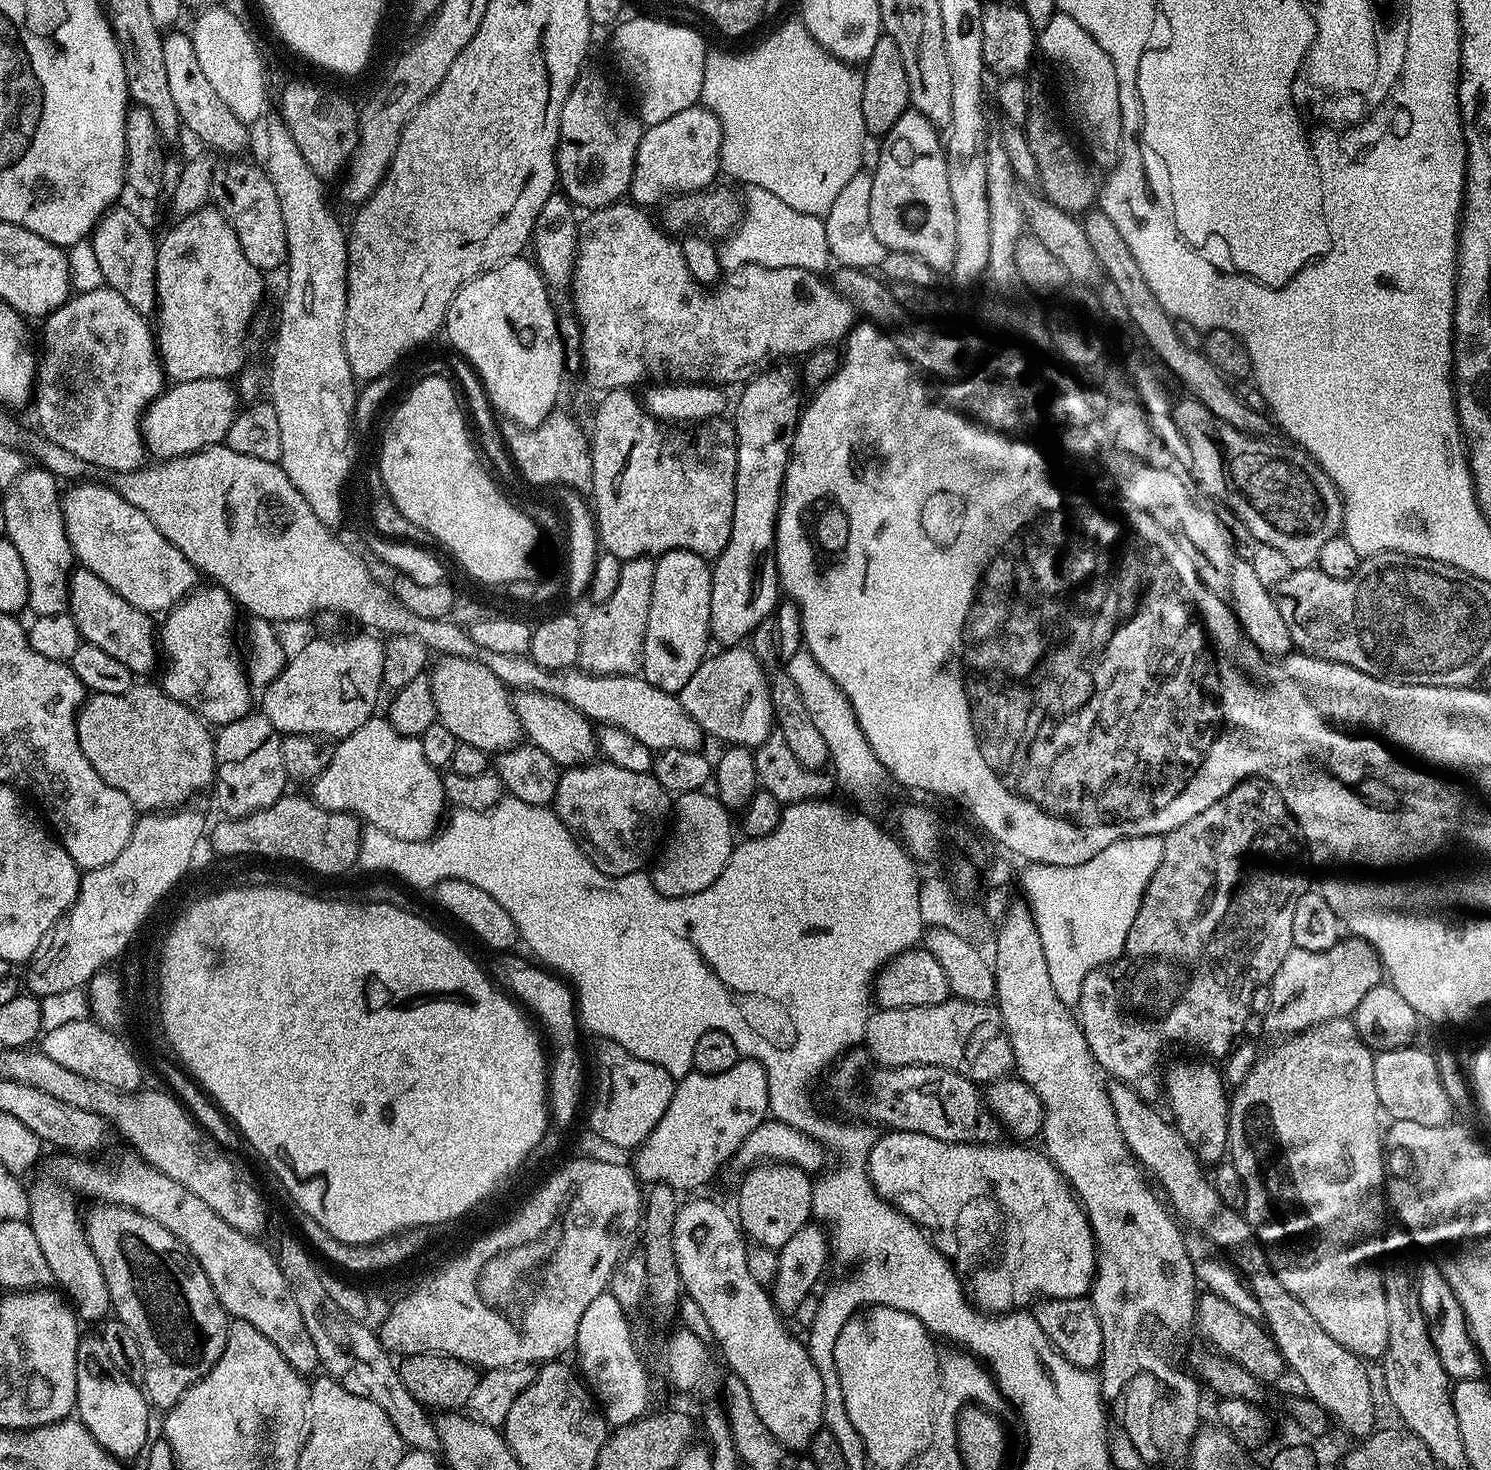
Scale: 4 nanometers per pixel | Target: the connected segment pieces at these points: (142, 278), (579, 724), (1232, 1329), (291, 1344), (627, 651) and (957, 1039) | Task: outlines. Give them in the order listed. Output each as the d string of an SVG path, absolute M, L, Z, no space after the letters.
M113 206L105 212L92 229L90 243L98 258L98 267L102 270L102 278L107 287L118 290L138 314L145 318L157 311L156 300L156 246L148 228L128 208Z
M519 692L512 696L512 705L520 719L520 726L527 743L533 744L542 754L550 754L561 769L591 764L597 759L596 728L593 721L562 698L545 692Z
M1205 1291L1196 1301L1196 1314L1194 1324L1204 1331L1204 1336L1209 1340L1211 1347L1219 1355L1228 1357L1229 1360L1241 1364L1254 1378L1261 1382L1276 1380L1283 1372L1286 1365L1282 1354L1276 1348L1272 1337L1268 1335L1265 1327L1257 1321L1246 1318L1239 1310L1234 1310L1230 1302L1222 1302L1222 1298L1213 1292Z
M127 1150L128 1152L120 1152L116 1158L110 1160L96 1160L100 1158L85 1158L80 1154L52 1154L48 1161L43 1161L42 1167L39 1169L40 1177L33 1184L30 1184L29 1212L27 1221L29 1226L34 1230L34 1235L38 1238L38 1246L42 1246L42 1254L46 1257L47 1264L50 1265L50 1274L53 1281L58 1285L59 1291L70 1301L77 1317L81 1321L97 1320L103 1321L105 1317L112 1312L112 1303L110 1302L110 1290L106 1290L106 1278L102 1278L102 1266L98 1262L98 1258L94 1258L94 1250L90 1246L90 1242L84 1234L84 1222L82 1219L81 1209L76 1209L76 1196L72 1192L81 1192L84 1196L89 1196L92 1202L101 1204L119 1204L121 1208L129 1208L138 1214L142 1214L146 1218L150 1218L154 1222L158 1222L162 1226L166 1226L166 1230L170 1230L170 1234L174 1234L187 1246L188 1253L194 1257L202 1266L202 1270L206 1270L206 1274L210 1278L210 1286L214 1286L214 1294L218 1298L218 1302L223 1306L225 1312L228 1313L232 1320L241 1320L242 1322L250 1322L250 1326L254 1326L254 1330L258 1330L258 1334L266 1334L266 1338L270 1338L270 1342L274 1342L274 1346L278 1346L278 1354L282 1354L282 1358L286 1358L286 1362L290 1362L293 1370L301 1374L315 1373L321 1367L320 1359L318 1358L318 1350L314 1347L314 1341L311 1340L310 1334L306 1331L306 1325L302 1322L302 1313L298 1311L298 1302L294 1302L294 1294L290 1290L290 1286L286 1278L283 1277L282 1270L279 1269L277 1253L267 1248L264 1244L259 1244L260 1240L255 1236L247 1236L238 1230L234 1230L234 1226L230 1226L230 1222L226 1222L222 1218L218 1218L218 1214L214 1214L214 1210L210 1210L210 1206L206 1206L206 1202L202 1202L202 1198L198 1198L198 1194L190 1194L190 1190L186 1190L186 1186L182 1186L178 1182L174 1182L174 1178L166 1178L166 1174L162 1174L154 1166L150 1166L138 1155L135 1151Z
M639 556L622 563L618 590L606 602L595 605L581 626L579 667L593 676L635 676L644 662L646 618L650 618L650 598L654 594L656 560Z
M949 998L934 1006L880 1008L869 1015L862 1044L885 1068L929 1064L956 1072L980 1086L1005 1079L1014 1068L1008 1032L999 1008L991 1003Z

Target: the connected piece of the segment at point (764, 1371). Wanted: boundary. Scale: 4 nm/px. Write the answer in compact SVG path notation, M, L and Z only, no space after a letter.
M688 1198L681 1203L680 1209L676 1211L674 1218L674 1258L678 1262L678 1274L680 1275L680 1283L686 1296L698 1302L699 1309L702 1310L703 1317L710 1322L710 1329L713 1331L715 1347L720 1347L720 1352L724 1355L724 1360L728 1363L728 1372L736 1376L742 1382L742 1386L746 1386L746 1390L750 1394L750 1402L754 1402L754 1410L758 1410L758 1418L762 1418L762 1426L766 1426L766 1430L770 1430L770 1434L774 1434L774 1438L778 1442L782 1442L782 1446L786 1446L790 1450L807 1449L808 1443L814 1438L814 1434L824 1423L824 1387L822 1386L822 1374L818 1374L818 1366L814 1366L814 1362L810 1358L805 1341L800 1340L796 1336L792 1336L792 1332L783 1324L781 1313L776 1311L776 1305L773 1304L769 1289L765 1285L754 1282L754 1278L750 1275L750 1270L746 1267L746 1258L748 1257L748 1248L746 1247L745 1237L742 1235L742 1229L734 1219L733 1213L728 1212L720 1204L715 1204L712 1200L692 1200L696 1198Z

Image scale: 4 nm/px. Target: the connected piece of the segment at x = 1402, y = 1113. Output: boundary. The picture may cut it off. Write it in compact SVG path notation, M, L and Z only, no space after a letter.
M1409 1046L1378 1052L1374 1055L1374 1090L1378 1090L1378 1102L1385 1117L1402 1122L1418 1122L1418 1126L1442 1126L1453 1123L1454 1107L1443 1090L1435 1055L1424 1048Z

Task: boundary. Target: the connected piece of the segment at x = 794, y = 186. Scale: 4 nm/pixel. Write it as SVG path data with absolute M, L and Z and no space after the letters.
M803 23L784 24L777 32L772 32L757 48L749 52L715 52L706 58L706 70L702 78L702 94L700 104L709 108L718 118L722 130L722 142L720 143L720 166L723 175L733 176L741 180L741 185L770 190L777 198L782 198L786 206L794 206L802 214L819 216L824 218L834 203L834 198L845 189L846 182L858 174L865 167L864 140L866 133L862 122L862 86L863 75L853 65L845 64L843 60L834 58L825 48L818 46L818 42L804 29Z

